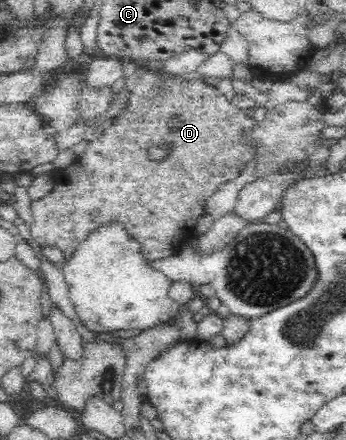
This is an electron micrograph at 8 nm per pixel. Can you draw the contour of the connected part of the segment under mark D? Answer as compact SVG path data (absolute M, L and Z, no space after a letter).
M139 65L135 72L126 80L125 87L125 91L130 93L126 108L120 111L118 116L115 117L113 124L106 128L102 135L92 142L88 142L87 147L76 158L76 161L70 165L70 168L67 167L64 170L60 170L60 172L80 172L80 182L58 184L54 187L54 190L50 191L50 194L30 203L31 218L33 219L30 226L32 236L41 246L60 248L64 253L65 259L70 258L71 252L74 252L74 249L86 239L86 236L94 228L98 228L98 225L106 221L122 221L122 223L126 223L126 227L133 234L133 238L138 239L142 243L142 253L151 261L172 256L188 240L196 239L196 220L205 213L207 200L210 196L219 189L221 184L238 178L245 162L250 162L253 159L255 150L251 146L244 147L239 143L239 134L251 123L250 119L246 117L244 110L236 107L219 89L214 88L212 84L208 84L206 80L202 80L202 76L170 74L170 72L162 70L162 65L157 68L144 68L144 66Z

